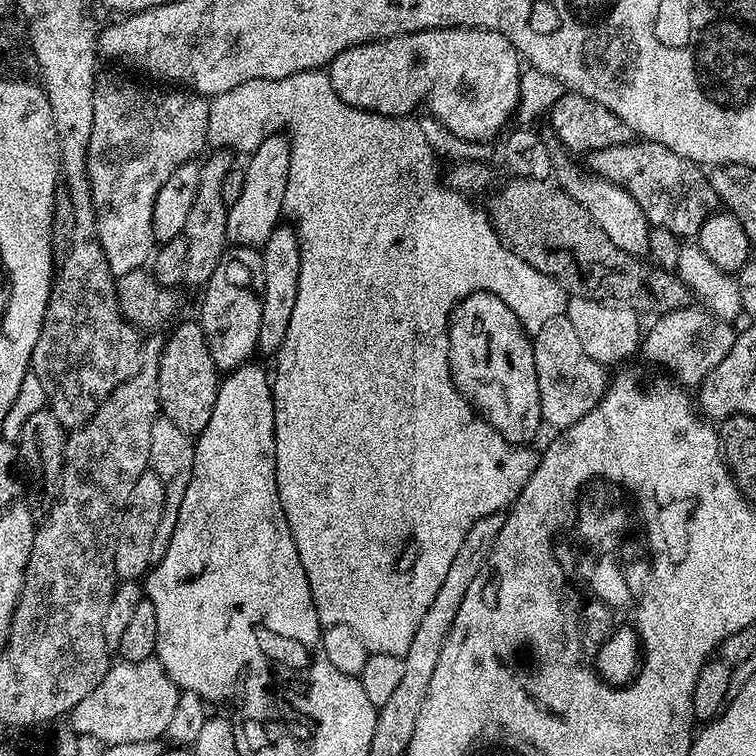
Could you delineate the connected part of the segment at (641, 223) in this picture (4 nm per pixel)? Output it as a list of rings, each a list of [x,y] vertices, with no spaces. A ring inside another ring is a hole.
[[[553,155],[552,170],[555,183],[559,184],[563,192],[570,194],[570,198],[574,198],[578,206],[586,209],[590,218],[594,218],[594,222],[602,226],[602,230],[606,230],[606,238],[610,238],[610,242],[614,242],[618,250],[626,250],[626,254],[631,256],[647,257],[650,225],[646,214],[642,214],[642,206],[638,206],[638,202],[634,202],[634,198],[630,198],[630,194],[626,194],[622,186],[602,179],[601,176],[585,170],[581,165],[580,169],[574,161],[567,160],[572,158],[564,156]]]

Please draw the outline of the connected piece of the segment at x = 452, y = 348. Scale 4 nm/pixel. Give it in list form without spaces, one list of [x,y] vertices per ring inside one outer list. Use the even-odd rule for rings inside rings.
[[[475,292],[461,300],[452,310],[452,315],[448,317],[448,365],[454,386],[460,391],[460,395],[476,409],[476,415],[480,416],[502,438],[506,438],[509,444],[519,444],[521,446],[531,445],[532,439],[536,436],[536,431],[542,428],[542,417],[540,415],[540,395],[538,394],[538,374],[534,370],[534,350],[532,349],[532,336],[526,331],[524,321],[520,320],[512,309],[511,303],[503,296],[495,296],[489,292]]]

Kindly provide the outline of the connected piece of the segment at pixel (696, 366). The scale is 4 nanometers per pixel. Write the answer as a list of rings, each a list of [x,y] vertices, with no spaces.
[[[700,306],[679,308],[665,316],[655,317],[651,323],[643,333],[639,355],[665,368],[669,372],[667,375],[681,386],[699,386],[706,374],[710,374],[710,370],[714,370],[714,366],[718,366],[722,358],[730,354],[730,346],[734,346],[738,335],[737,329],[732,329],[733,325],[729,321],[712,315]]]

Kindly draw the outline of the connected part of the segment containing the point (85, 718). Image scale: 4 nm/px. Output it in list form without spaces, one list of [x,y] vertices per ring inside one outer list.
[[[155,658],[143,660],[142,662],[120,660],[119,662],[113,663],[111,667],[109,667],[106,678],[102,682],[98,682],[98,686],[94,686],[94,690],[90,694],[86,694],[86,698],[82,698],[82,702],[78,702],[78,706],[72,708],[70,713],[70,727],[73,731],[82,736],[85,736],[86,734],[94,734],[94,738],[101,740],[105,746],[116,743],[144,742],[147,739],[160,740],[161,737],[167,733],[170,722],[173,720],[174,710],[178,707],[180,693],[181,689],[177,688],[175,682],[170,678],[170,674],[166,674],[166,670],[161,666],[159,660]]]

